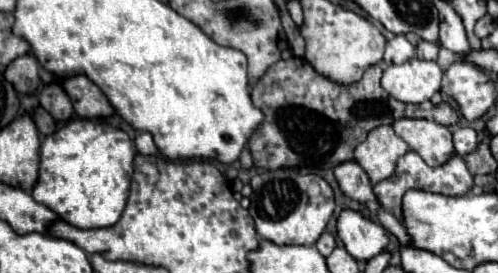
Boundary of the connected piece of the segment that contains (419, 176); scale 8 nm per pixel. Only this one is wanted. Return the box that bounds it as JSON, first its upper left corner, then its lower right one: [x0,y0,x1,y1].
[373,152,473,220]

